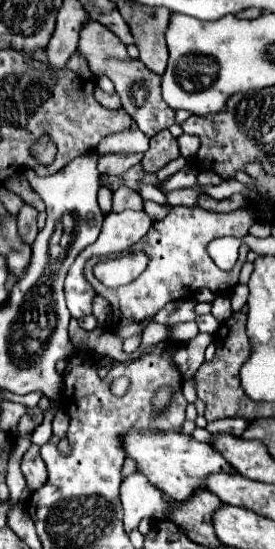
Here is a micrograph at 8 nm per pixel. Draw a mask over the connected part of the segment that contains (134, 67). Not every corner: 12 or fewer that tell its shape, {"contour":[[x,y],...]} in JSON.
{"contour":[[89,21],[79,53],[147,137],[175,123],[161,77]]}

